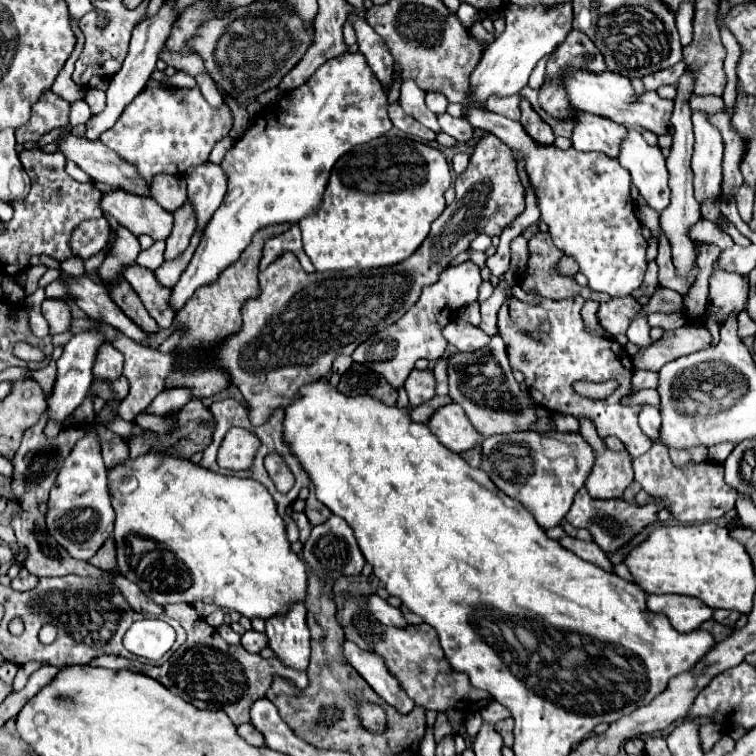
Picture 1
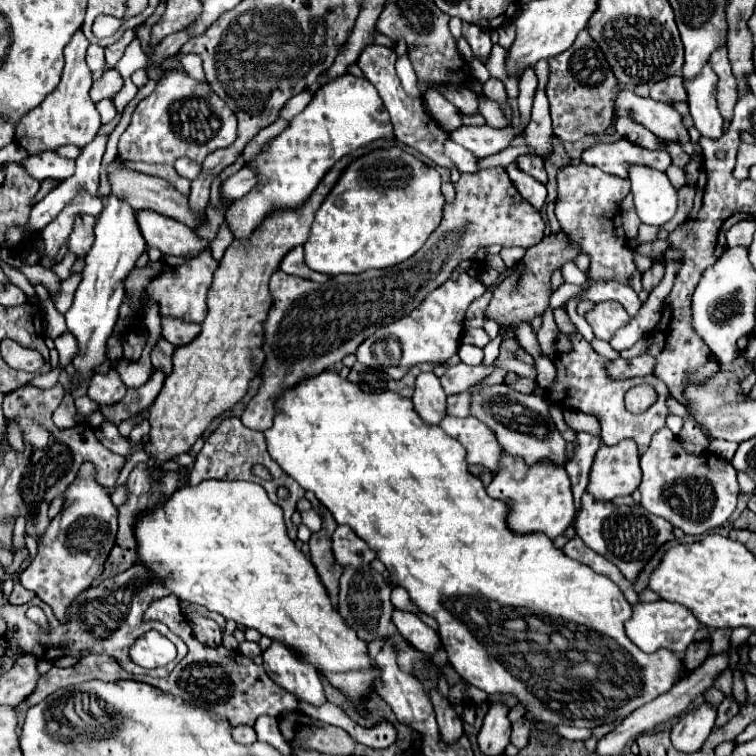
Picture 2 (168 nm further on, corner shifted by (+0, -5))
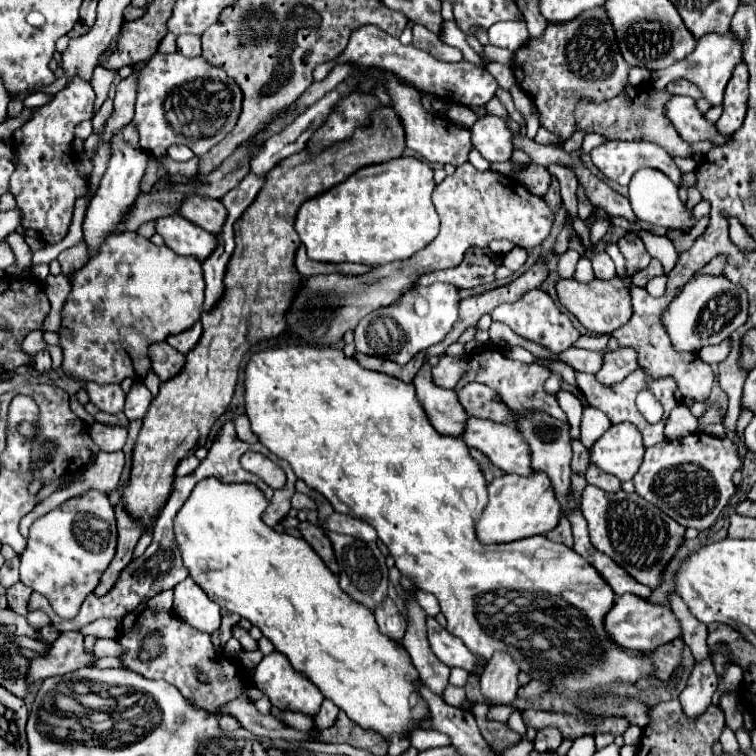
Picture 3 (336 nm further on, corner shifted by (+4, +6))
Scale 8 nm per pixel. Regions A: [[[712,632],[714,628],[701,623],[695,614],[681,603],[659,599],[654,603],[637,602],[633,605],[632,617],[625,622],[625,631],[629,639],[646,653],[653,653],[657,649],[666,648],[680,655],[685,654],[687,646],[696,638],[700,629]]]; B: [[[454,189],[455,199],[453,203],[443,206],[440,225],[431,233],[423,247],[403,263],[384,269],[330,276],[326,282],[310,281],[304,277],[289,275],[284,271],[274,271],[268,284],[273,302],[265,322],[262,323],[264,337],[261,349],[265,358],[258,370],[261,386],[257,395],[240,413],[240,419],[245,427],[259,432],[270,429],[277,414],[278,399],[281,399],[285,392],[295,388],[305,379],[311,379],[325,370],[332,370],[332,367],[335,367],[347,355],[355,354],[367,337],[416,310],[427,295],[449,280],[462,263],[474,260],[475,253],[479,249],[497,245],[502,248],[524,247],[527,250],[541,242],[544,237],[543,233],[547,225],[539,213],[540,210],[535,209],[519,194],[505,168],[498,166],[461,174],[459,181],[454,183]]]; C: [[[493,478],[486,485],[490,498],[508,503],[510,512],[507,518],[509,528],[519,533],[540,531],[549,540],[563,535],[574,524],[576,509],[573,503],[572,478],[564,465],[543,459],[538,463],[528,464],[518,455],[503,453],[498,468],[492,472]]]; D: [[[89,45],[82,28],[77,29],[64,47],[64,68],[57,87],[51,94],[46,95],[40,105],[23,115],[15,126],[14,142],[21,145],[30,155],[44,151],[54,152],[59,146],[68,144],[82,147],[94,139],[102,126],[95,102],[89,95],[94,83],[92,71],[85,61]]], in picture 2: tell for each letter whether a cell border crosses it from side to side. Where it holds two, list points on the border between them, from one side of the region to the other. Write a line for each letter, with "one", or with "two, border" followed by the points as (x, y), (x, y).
A: one
B: one
C: one
D: one

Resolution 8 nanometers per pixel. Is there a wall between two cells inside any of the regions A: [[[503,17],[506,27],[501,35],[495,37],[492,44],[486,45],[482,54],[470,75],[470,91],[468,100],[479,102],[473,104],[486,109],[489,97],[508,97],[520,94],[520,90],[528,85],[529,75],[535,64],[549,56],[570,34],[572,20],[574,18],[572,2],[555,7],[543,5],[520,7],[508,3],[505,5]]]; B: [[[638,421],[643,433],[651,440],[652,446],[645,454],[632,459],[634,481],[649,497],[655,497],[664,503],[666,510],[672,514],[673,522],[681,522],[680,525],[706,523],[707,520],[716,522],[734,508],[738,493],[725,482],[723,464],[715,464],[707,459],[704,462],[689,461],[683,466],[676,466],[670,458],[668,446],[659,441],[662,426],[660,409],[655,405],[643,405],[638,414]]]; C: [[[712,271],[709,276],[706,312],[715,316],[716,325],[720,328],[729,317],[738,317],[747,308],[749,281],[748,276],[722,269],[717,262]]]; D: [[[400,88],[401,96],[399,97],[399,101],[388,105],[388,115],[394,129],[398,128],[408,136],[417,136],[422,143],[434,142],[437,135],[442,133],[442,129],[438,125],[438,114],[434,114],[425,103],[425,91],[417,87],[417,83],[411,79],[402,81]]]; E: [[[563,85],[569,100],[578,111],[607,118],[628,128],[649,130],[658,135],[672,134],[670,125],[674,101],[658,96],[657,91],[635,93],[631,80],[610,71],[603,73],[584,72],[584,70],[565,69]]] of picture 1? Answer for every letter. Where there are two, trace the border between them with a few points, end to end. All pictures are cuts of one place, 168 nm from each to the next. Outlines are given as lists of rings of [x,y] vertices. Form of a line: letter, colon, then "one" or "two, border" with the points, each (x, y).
A: one
B: one
C: one
D: two, border (399, 101), (398, 104), (407, 113), (428, 127), (436, 135)
E: one

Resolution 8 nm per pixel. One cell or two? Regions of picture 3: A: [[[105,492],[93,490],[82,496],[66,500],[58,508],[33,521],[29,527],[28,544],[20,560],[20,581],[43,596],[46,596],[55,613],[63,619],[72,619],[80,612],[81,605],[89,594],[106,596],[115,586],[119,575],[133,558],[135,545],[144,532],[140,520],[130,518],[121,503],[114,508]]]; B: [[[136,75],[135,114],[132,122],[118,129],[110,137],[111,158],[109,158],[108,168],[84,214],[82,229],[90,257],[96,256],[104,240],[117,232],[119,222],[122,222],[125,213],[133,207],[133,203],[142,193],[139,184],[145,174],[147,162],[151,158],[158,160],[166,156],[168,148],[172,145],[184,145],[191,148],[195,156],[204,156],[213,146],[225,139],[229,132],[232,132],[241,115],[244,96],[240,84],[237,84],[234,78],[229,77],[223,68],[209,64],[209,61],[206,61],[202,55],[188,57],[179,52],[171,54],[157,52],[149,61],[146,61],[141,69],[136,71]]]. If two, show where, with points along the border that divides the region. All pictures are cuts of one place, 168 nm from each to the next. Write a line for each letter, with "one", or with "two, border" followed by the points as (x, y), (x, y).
A: two, border (114, 508), (117, 530), (115, 555), (101, 574), (100, 580), (92, 593)
B: two, border (132, 120), (139, 136), (139, 145), (150, 158)

